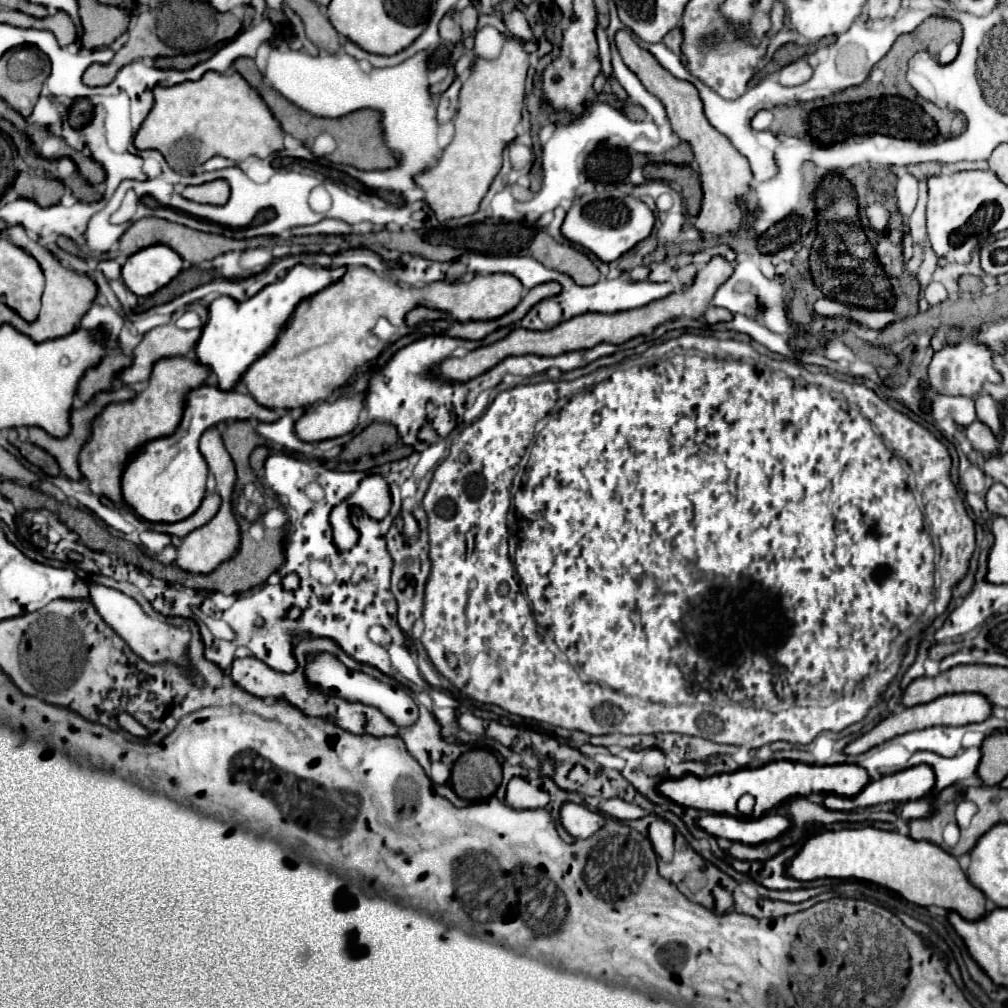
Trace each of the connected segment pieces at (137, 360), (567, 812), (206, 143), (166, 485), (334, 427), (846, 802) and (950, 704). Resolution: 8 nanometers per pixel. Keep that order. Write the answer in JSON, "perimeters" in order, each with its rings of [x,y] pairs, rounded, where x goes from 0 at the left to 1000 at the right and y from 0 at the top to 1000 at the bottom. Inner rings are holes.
{"perimeters":[[[[172,317],[168,321],[148,327],[138,339],[138,343],[132,347],[130,363],[122,365],[116,371],[116,377],[120,377],[126,383],[146,377],[156,357],[186,353],[191,347],[193,337],[197,337],[197,333],[199,333],[199,325],[178,327]]],[[[576,798],[557,800],[557,817],[568,831],[584,831],[600,819],[600,810],[596,806],[586,806]]],[[[203,71],[195,81],[152,89],[154,103],[134,135],[136,149],[158,149],[166,163],[184,171],[211,155],[239,161],[247,155],[265,157],[281,147],[281,129],[257,93],[235,73]]],[[[197,383],[184,393],[184,409],[174,431],[150,437],[142,440],[140,446],[130,450],[122,472],[120,488],[124,498],[148,518],[180,518],[195,508],[203,494],[203,476],[205,476],[205,458],[197,448],[199,431],[217,421],[219,417],[247,417],[269,419],[277,413],[269,405],[261,405],[253,399],[251,393],[235,387],[217,387],[213,383]]],[[[340,393],[332,399],[311,401],[295,419],[293,431],[301,438],[318,438],[340,433],[354,423],[360,393]]],[[[912,758],[874,774],[862,776],[852,788],[838,792],[830,788],[818,790],[816,798],[824,804],[848,804],[858,800],[870,800],[876,796],[900,796],[916,792],[928,778],[928,770],[924,770],[924,762],[920,758]]],[[[939,688],[939,690],[934,690],[926,696],[920,696],[920,698],[912,698],[912,700],[906,700],[906,702],[898,702],[896,706],[890,706],[890,708],[884,708],[880,710],[878,714],[874,714],[866,724],[854,728],[850,734],[842,736],[838,742],[836,742],[836,748],[856,748],[860,746],[862,742],[890,730],[890,728],[896,728],[896,726],[904,726],[904,724],[912,724],[912,722],[922,722],[922,720],[957,720],[957,718],[963,718],[963,716],[975,716],[983,706],[983,698],[979,698],[979,692],[977,690],[971,690],[971,688]]]]}

